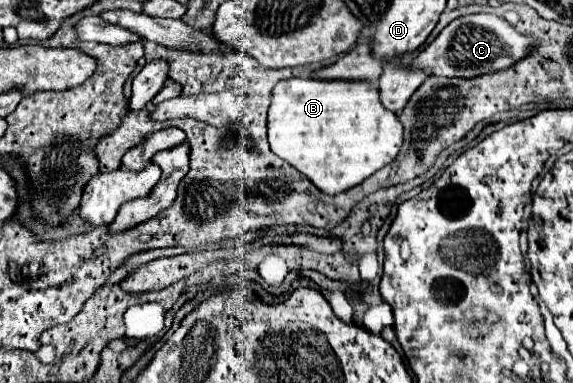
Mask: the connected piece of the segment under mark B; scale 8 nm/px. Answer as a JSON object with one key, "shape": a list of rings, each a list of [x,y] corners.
{"shape":[[[283,79],[275,85],[269,107],[271,151],[301,171],[319,191],[339,195],[361,185],[397,157],[403,127],[379,103],[379,91],[367,83]]]}

